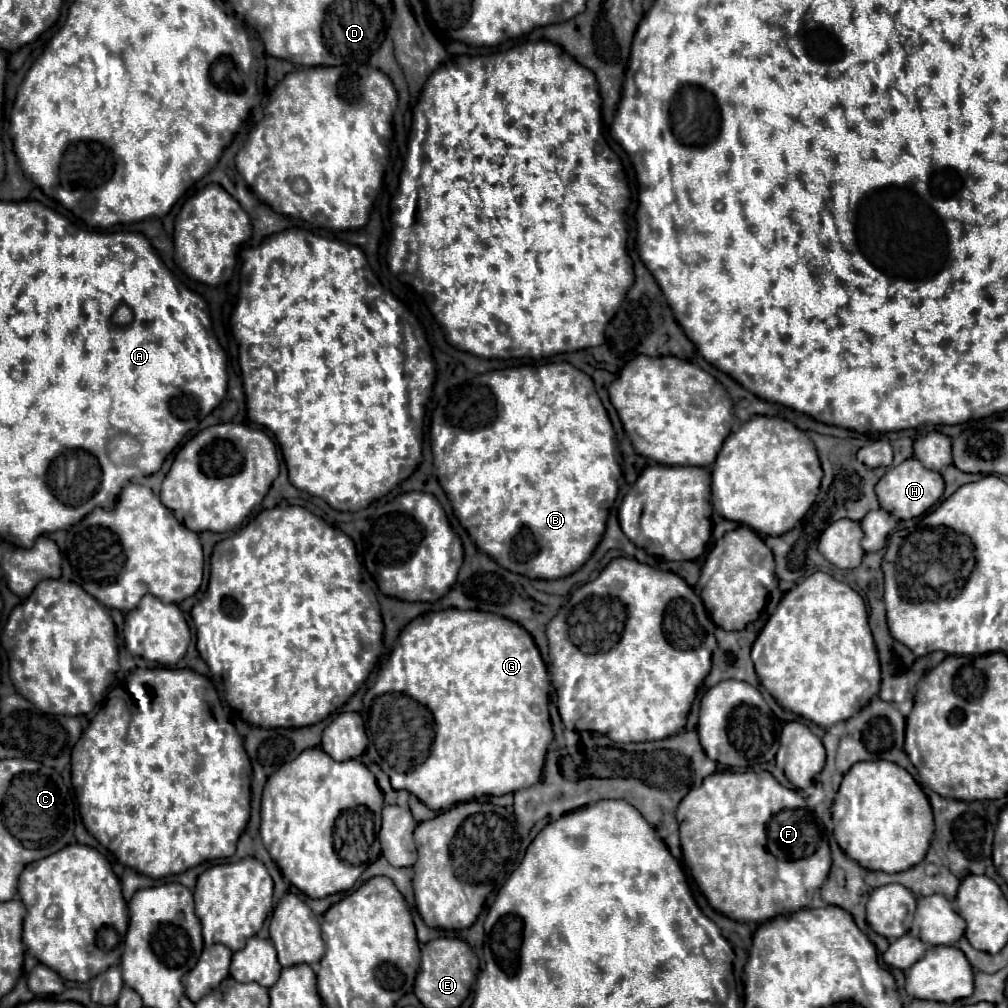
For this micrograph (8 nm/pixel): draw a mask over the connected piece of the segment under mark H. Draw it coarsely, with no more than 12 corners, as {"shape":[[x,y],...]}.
{"shape":[[917,458],[877,482],[881,508],[899,520],[925,514],[945,490]]}

